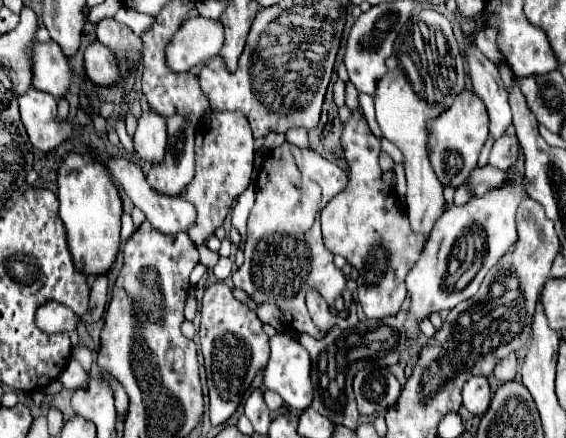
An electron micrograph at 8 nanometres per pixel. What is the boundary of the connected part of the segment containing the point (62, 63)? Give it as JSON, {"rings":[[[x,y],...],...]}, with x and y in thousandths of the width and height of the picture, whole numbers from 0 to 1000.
{"rings":[[[58,98],[55,107],[55,194],[69,208],[111,221],[125,189],[125,153],[97,98]]]}

